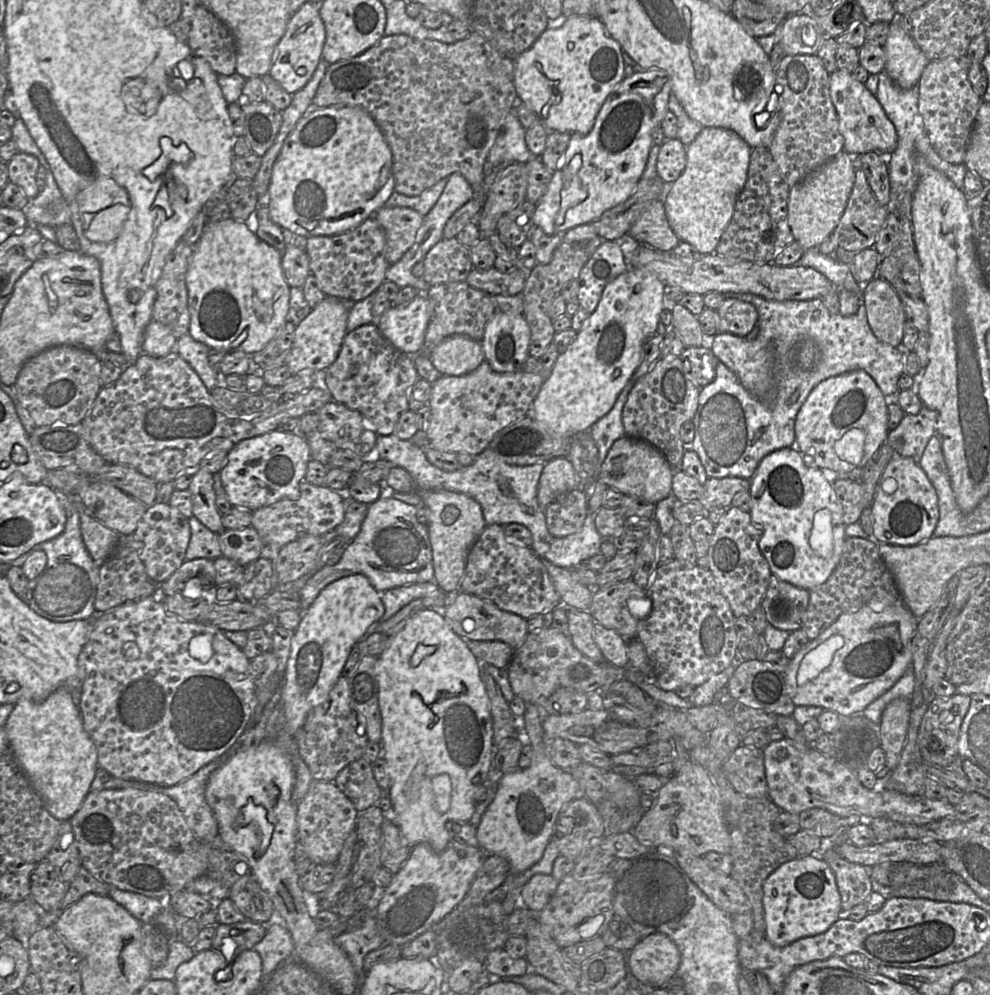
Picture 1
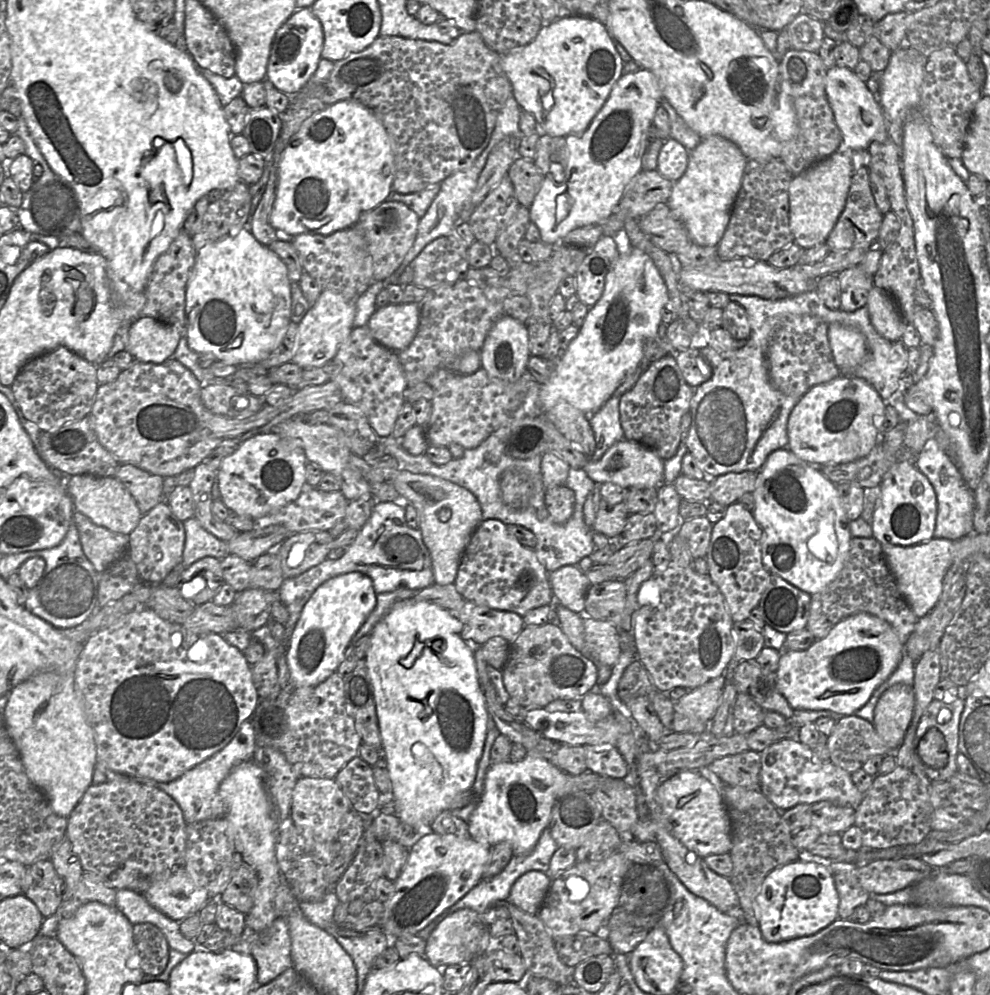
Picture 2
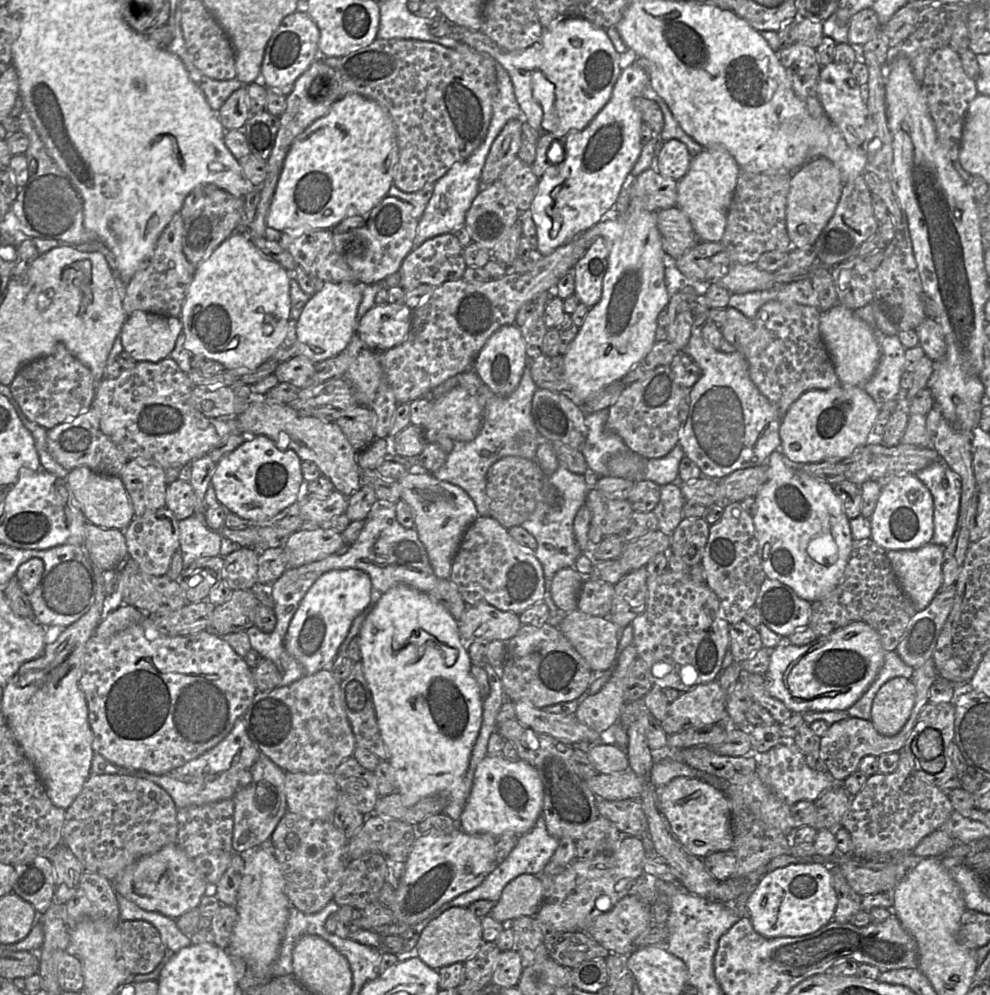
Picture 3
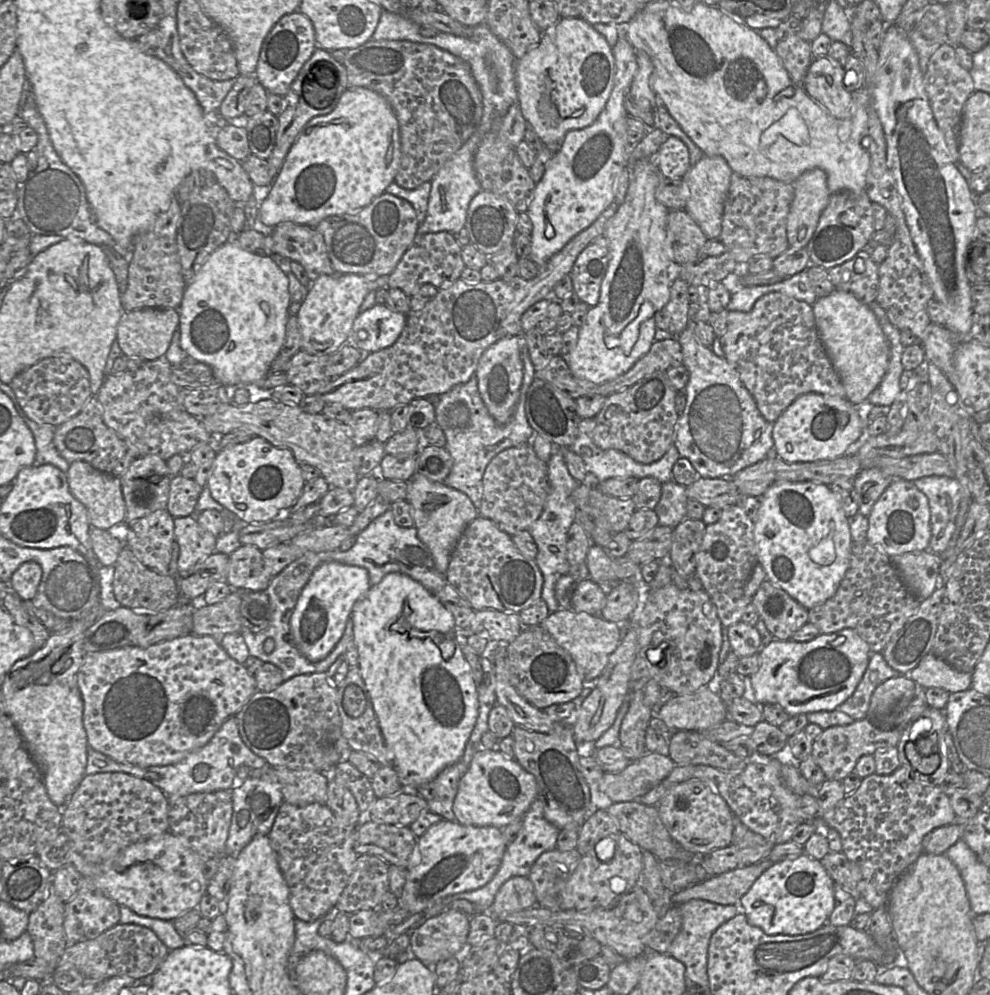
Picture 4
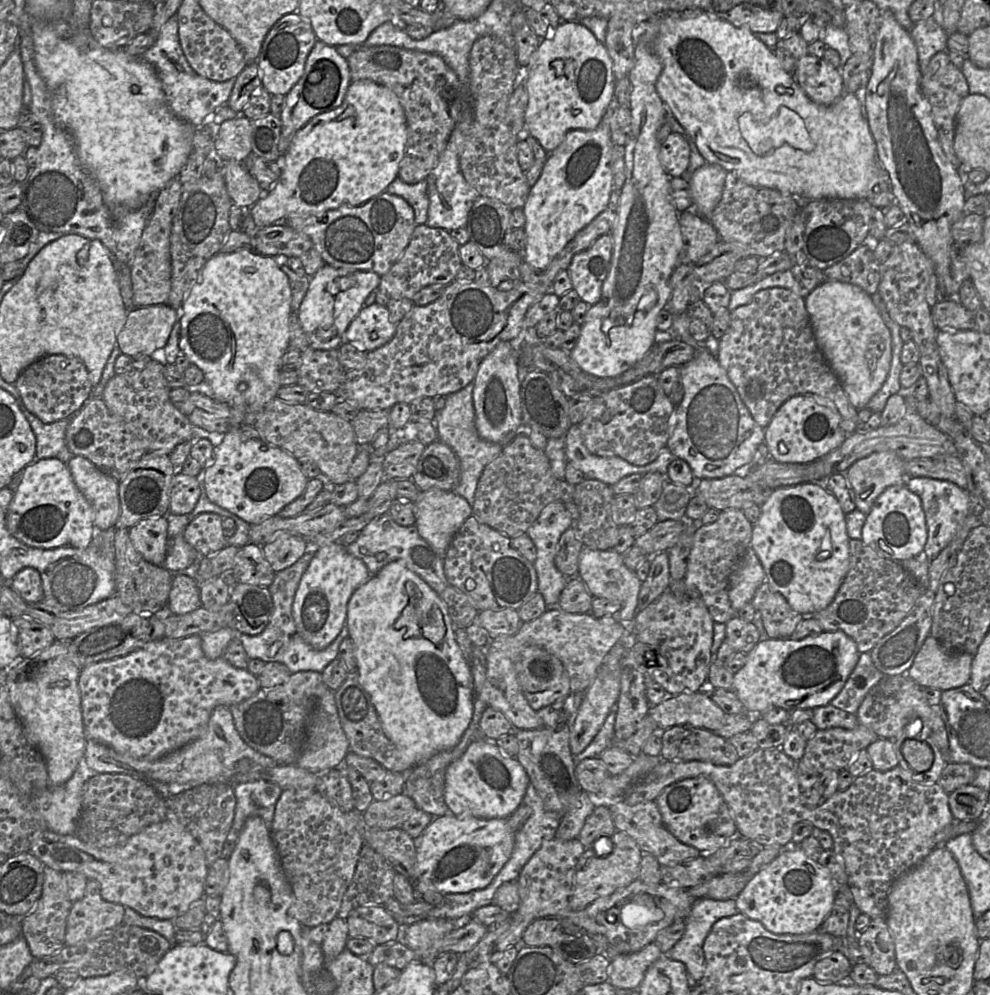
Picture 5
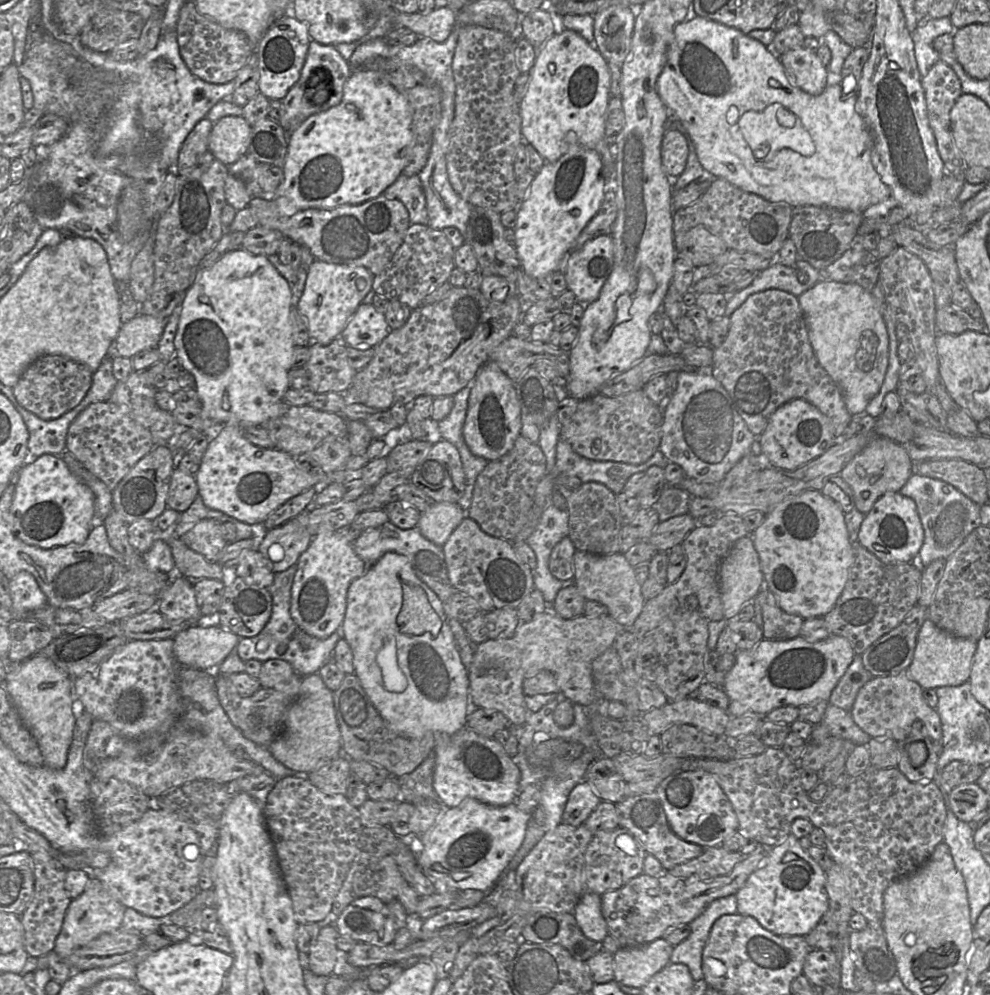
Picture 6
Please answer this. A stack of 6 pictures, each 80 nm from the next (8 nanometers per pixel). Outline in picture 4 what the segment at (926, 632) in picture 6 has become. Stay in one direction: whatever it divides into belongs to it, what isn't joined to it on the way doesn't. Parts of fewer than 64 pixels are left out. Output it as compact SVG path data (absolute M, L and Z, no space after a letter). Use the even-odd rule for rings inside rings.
M932 652L924 656L909 672L909 677L922 688L937 687L949 693L964 691L972 687L972 674L955 670Z

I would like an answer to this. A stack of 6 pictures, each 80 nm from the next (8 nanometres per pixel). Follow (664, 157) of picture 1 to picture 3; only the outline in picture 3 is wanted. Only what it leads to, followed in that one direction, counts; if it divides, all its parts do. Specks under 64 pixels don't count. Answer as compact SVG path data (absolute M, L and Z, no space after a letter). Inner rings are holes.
M670 139L663 142L655 156L655 167L662 176L679 181L687 173L691 158L684 143Z

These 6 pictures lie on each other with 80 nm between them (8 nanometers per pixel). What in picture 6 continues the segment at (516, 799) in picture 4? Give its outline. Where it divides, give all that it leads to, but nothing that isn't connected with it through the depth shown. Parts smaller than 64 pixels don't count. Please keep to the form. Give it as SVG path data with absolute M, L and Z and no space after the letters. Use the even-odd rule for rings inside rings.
M464 727L458 732L441 734L434 747L433 788L444 807L456 807L465 798L501 807L515 801L519 791L520 770L499 742Z

